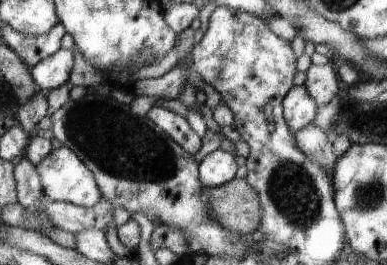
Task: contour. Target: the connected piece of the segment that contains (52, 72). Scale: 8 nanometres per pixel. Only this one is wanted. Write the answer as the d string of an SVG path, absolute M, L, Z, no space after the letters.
M59 48L54 54L29 68L33 81L42 92L47 93L69 81L73 66L74 50Z

